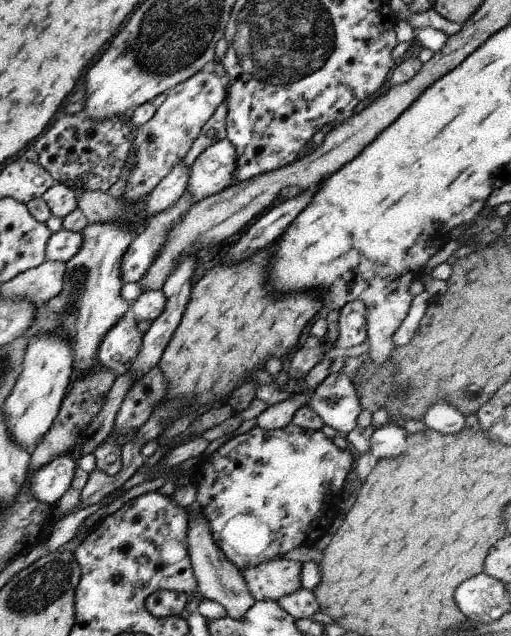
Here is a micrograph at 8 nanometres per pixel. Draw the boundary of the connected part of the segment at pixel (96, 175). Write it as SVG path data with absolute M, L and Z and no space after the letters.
M82 114L63 116L34 140L32 148L37 152L38 164L53 181L75 190L106 192L119 180L133 144L126 136L127 122L119 117L95 123Z

